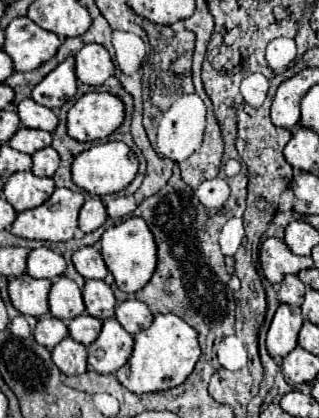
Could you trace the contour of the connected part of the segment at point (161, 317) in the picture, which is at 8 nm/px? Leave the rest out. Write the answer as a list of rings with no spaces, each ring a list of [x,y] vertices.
[[[156,314],[150,328],[140,330],[134,336],[134,350],[130,360],[116,372],[118,382],[134,392],[160,392],[180,386],[194,370],[198,358],[200,358],[200,344],[198,344],[198,332],[186,324],[176,314]]]

